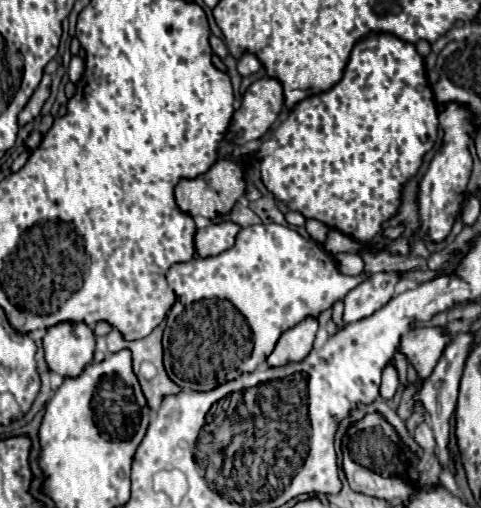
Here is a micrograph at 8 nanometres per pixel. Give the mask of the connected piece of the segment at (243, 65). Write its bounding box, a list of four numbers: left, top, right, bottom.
[238,53,260,77]

